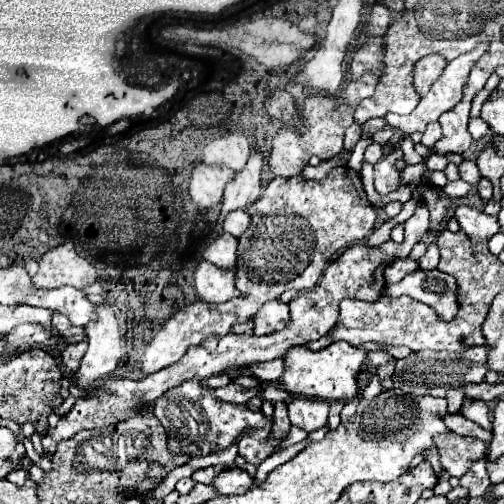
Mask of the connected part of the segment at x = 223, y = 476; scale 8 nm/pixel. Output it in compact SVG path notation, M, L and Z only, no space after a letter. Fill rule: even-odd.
M226 468L212 482L214 490L224 496L244 494L244 492L248 492L250 484L252 484L252 478L242 468Z

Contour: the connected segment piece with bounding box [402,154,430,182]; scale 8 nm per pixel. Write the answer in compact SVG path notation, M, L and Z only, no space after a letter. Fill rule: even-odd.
M426 154L426 156L424 156L424 160L422 160L420 164L404 168L404 170L402 170L402 178L404 178L404 180L408 180L408 182L410 182L410 180L418 180L418 178L422 178L422 174L426 172L426 160L428 160L428 156L430 156L430 154Z

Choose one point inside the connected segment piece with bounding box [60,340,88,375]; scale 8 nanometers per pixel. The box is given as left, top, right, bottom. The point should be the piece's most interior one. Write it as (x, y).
(71, 356)

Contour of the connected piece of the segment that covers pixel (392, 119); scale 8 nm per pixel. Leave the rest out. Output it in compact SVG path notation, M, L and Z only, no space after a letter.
M478 44L474 50L470 50L470 52L466 52L466 54L460 54L458 58L454 58L452 62L448 62L446 68L444 68L444 72L440 74L440 78L432 84L432 88L430 88L428 94L420 100L420 104L414 108L412 114L408 114L408 116L386 114L384 120L386 120L390 126L396 126L398 130L402 130L402 138L412 136L414 132L424 134L424 130L426 130L426 126L428 126L430 122L436 122L444 112L448 112L452 106L456 106L456 104L462 100L462 88L464 88L464 84L468 82L470 70L472 70L472 66L478 62L478 58L480 58L486 50L488 50L488 44Z

